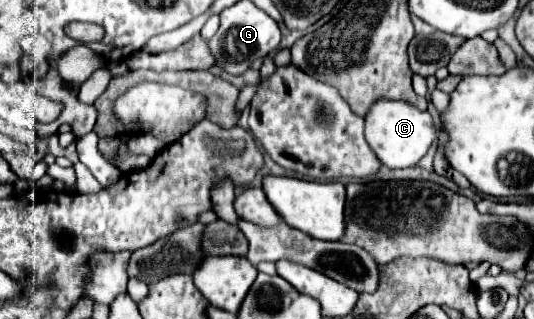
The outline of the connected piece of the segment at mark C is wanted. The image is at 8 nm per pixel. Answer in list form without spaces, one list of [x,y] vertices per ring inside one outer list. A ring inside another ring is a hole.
[[[381,99],[365,117],[365,139],[383,165],[391,169],[405,169],[417,165],[419,159],[425,157],[425,153],[437,139],[437,127],[427,111],[419,111],[405,101]]]

